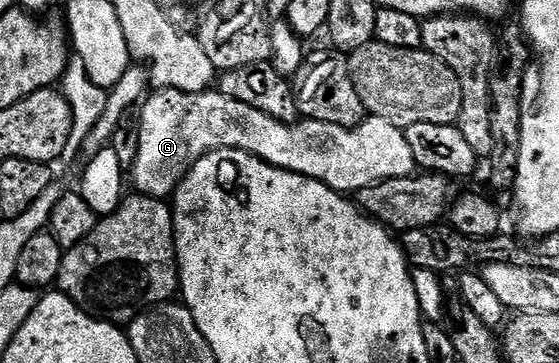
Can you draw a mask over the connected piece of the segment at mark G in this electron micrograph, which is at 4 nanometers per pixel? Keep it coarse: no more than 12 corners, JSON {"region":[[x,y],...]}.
{"region":[[218,91],[152,92],[129,167],[170,198],[240,149],[344,195],[412,176],[403,130],[287,125]]}

